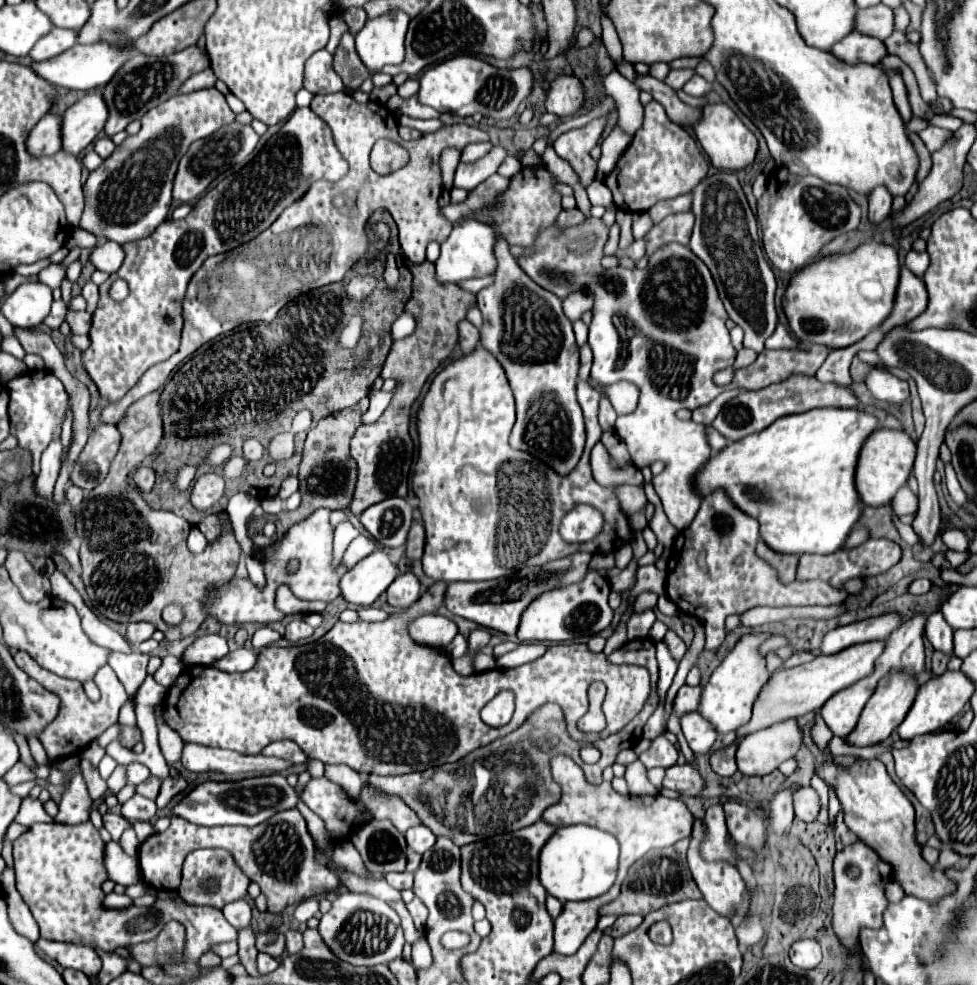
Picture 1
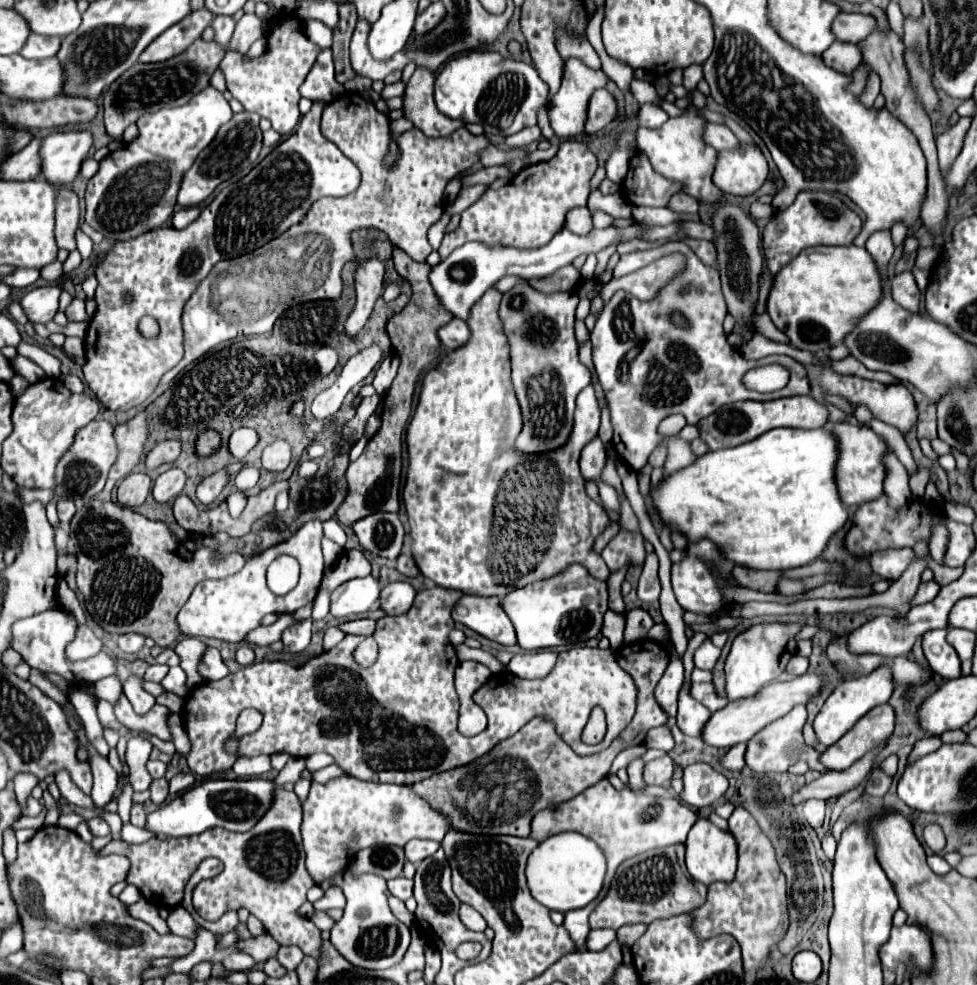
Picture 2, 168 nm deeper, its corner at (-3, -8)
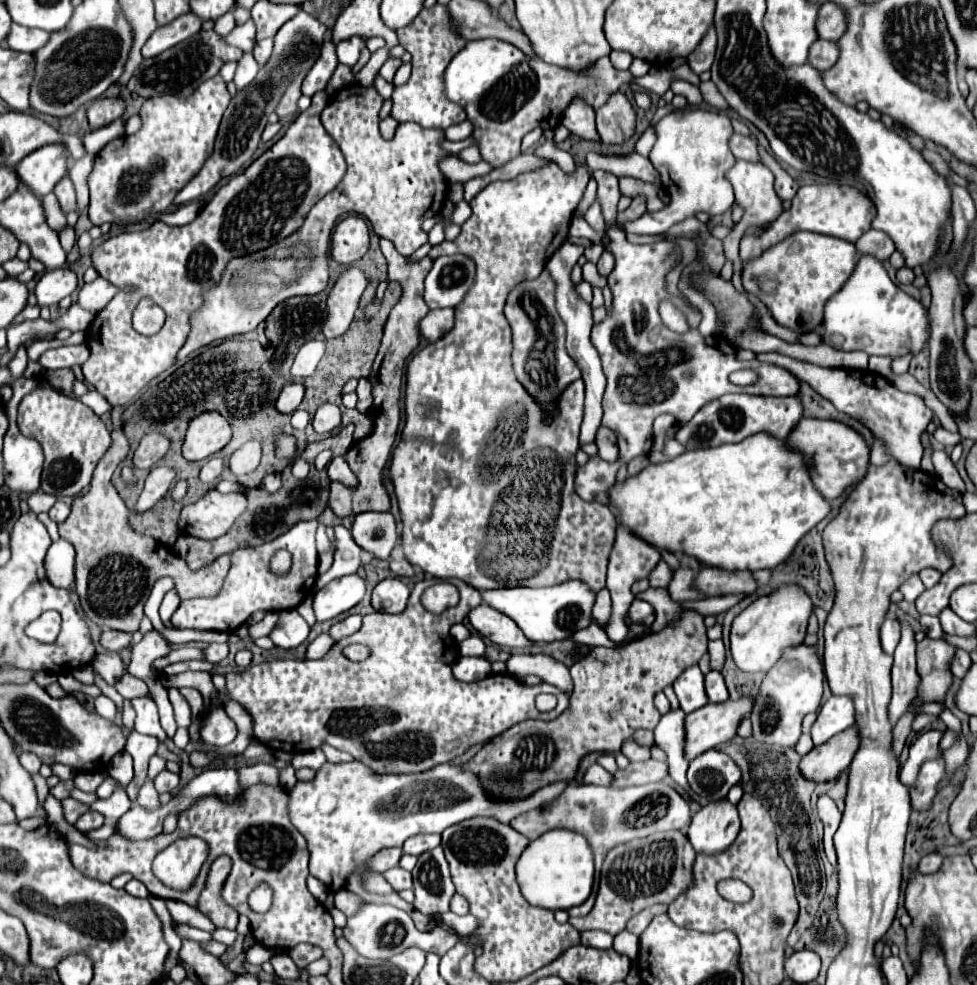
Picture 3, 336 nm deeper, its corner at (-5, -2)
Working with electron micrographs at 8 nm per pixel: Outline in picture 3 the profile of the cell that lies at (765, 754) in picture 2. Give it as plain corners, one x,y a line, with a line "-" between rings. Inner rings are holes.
801,644
799,650
785,650
785,658
781,658
781,662
777,662
773,670
769,670
761,684
761,692
751,712
753,738
766,746
794,748
802,733
804,716
817,711
821,696
823,666
815,654
815,648

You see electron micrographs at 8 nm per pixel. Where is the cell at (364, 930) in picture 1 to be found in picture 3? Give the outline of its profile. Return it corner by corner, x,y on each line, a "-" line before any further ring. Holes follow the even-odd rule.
363,902
357,914
347,918
347,926
343,928
345,940
365,958
391,958
393,954
399,954
401,950
409,946
421,946
425,952
433,952
437,956
443,956
451,946
457,944
459,936
435,926
431,932
419,932
411,920
411,916
395,906
389,904
371,904

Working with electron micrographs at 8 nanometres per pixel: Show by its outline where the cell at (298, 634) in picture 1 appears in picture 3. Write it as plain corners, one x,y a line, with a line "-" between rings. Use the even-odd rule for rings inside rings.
283,610
279,612
279,622
275,630
269,634
269,638
279,648
297,648
307,640
309,630
309,624
297,610

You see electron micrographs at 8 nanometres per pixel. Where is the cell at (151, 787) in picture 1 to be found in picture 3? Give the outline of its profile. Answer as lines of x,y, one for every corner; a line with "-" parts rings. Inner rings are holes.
163,770
159,772
159,776
155,778
155,788
159,794
163,792
175,792
179,786
179,774
173,774
169,770

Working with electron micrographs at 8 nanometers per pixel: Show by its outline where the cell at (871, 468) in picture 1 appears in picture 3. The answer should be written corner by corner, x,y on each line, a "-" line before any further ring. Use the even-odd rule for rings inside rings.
803,418
797,424
797,430
787,438
789,446
801,450
805,456
813,458
811,478
817,490
827,500
839,498
849,486
861,482
869,470
869,444
861,432
839,422
839,420
821,420
821,418

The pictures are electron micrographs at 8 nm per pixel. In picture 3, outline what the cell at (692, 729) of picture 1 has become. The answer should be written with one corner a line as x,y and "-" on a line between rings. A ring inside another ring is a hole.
697,664
685,668
681,676
673,682
673,688
685,714
691,714
707,704
707,694
703,688
703,672
699,670

